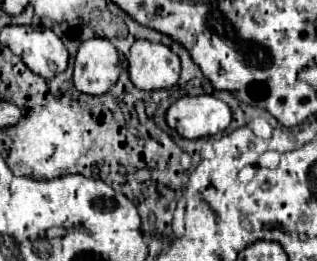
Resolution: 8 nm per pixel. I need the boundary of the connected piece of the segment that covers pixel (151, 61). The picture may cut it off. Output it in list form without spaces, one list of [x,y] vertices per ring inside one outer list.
[[[136,40],[128,62],[130,80],[140,90],[172,88],[180,78],[180,58],[164,44]]]

